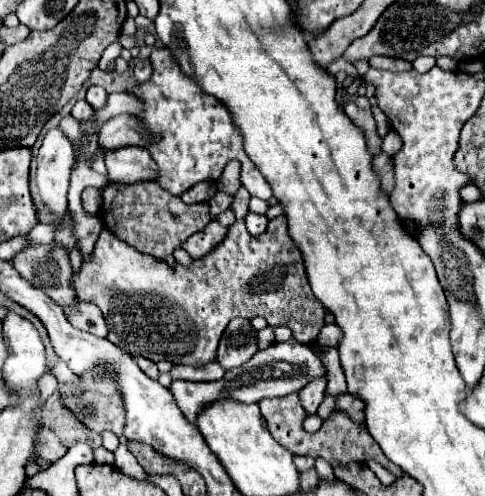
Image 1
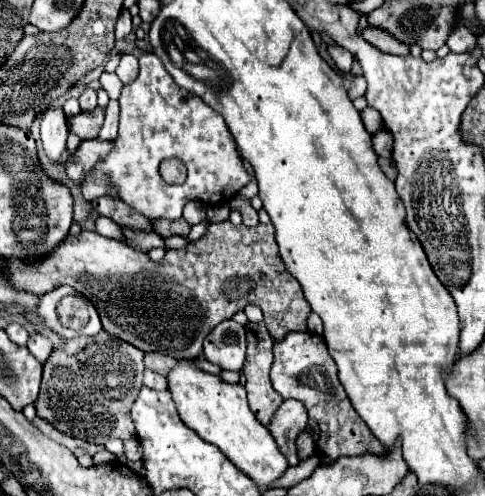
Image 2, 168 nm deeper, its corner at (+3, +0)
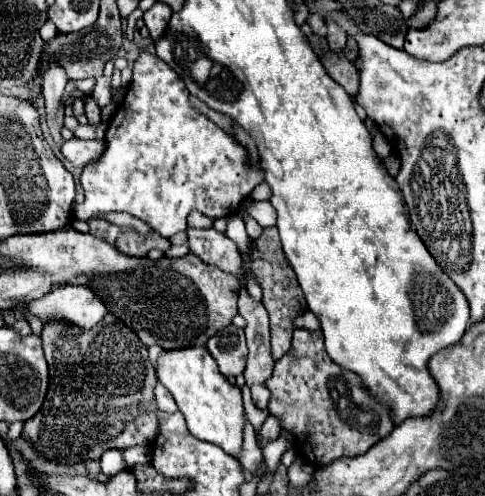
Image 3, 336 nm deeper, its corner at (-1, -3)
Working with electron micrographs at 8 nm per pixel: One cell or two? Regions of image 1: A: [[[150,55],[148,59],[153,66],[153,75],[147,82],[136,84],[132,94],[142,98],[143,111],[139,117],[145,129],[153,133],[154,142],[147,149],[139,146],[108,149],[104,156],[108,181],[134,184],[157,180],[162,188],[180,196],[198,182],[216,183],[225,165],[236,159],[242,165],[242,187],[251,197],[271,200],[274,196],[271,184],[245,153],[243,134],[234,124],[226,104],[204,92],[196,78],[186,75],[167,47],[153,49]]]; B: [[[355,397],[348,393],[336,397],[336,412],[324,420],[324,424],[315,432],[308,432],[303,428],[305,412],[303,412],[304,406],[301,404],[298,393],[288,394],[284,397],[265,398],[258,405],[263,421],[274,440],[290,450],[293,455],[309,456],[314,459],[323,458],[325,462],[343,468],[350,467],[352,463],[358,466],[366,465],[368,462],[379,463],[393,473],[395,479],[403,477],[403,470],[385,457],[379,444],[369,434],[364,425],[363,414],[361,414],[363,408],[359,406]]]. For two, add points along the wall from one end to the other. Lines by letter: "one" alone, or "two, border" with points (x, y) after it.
A: two, border (147, 149), (157, 166), (157, 179)
B: two, border (336, 411), (346, 411), (363, 425)

